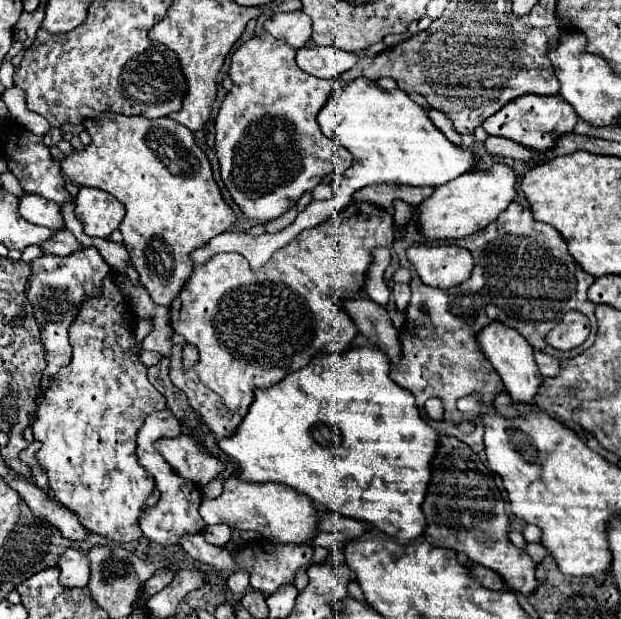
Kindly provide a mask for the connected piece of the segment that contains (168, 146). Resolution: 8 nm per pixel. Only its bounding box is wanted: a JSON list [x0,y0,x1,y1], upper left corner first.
[61,115,235,307]

